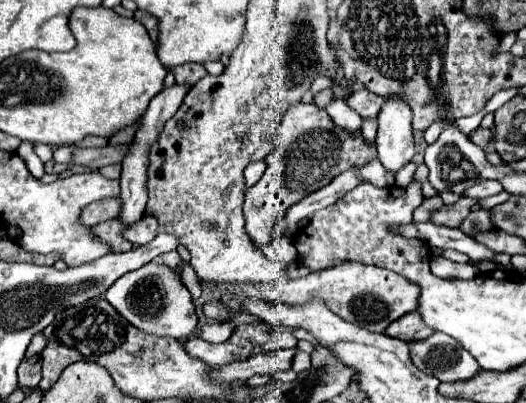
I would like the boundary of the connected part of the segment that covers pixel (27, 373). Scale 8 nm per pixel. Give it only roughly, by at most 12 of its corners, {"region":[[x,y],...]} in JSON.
{"region":[[41,358],[19,364],[21,386],[37,386]]}

